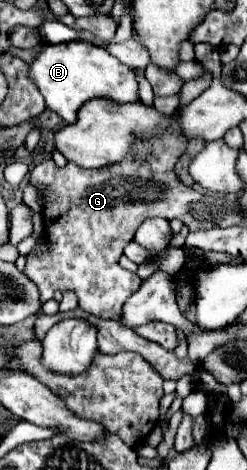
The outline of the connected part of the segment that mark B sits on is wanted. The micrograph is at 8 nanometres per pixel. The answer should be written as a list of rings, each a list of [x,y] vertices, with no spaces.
[[[89,42],[43,46],[41,54],[29,66],[29,76],[39,86],[47,108],[57,112],[69,124],[77,122],[77,110],[93,98],[107,98],[115,104],[139,102],[139,84],[135,70],[121,64],[105,48],[97,48]]]

